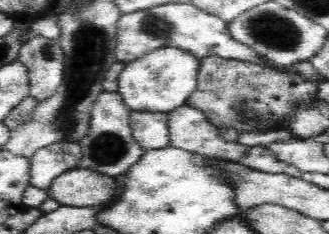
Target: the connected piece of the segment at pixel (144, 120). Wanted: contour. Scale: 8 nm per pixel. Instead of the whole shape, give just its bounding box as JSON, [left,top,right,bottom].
[131,112,170,149]

